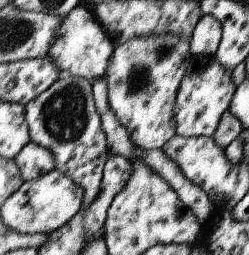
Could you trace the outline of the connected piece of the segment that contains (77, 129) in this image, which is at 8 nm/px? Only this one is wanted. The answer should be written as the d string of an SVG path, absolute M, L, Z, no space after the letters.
M68 71L60 72L57 81L47 91L25 105L25 119L31 142L53 153L55 169L81 185L85 193L83 207L89 207L93 199L97 199L103 166L108 158L106 133L97 113L92 80L71 75Z

